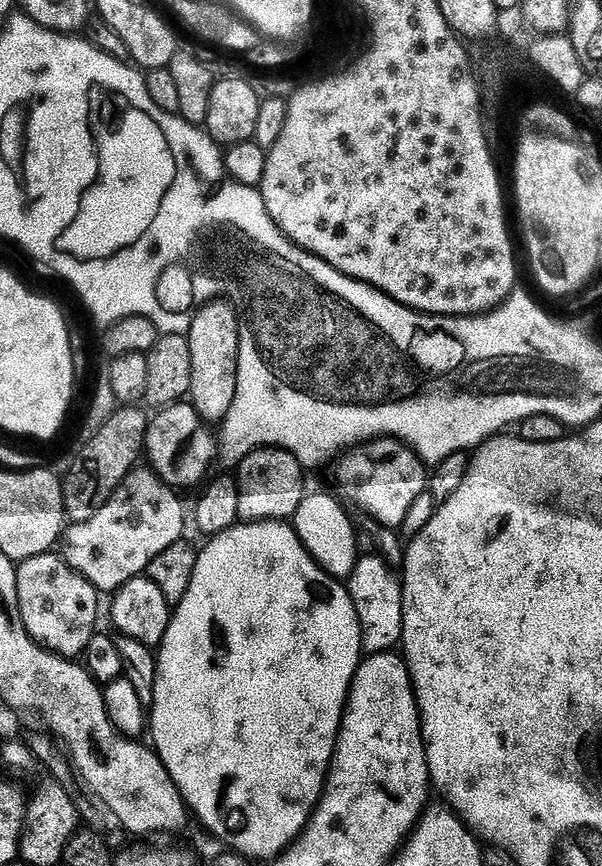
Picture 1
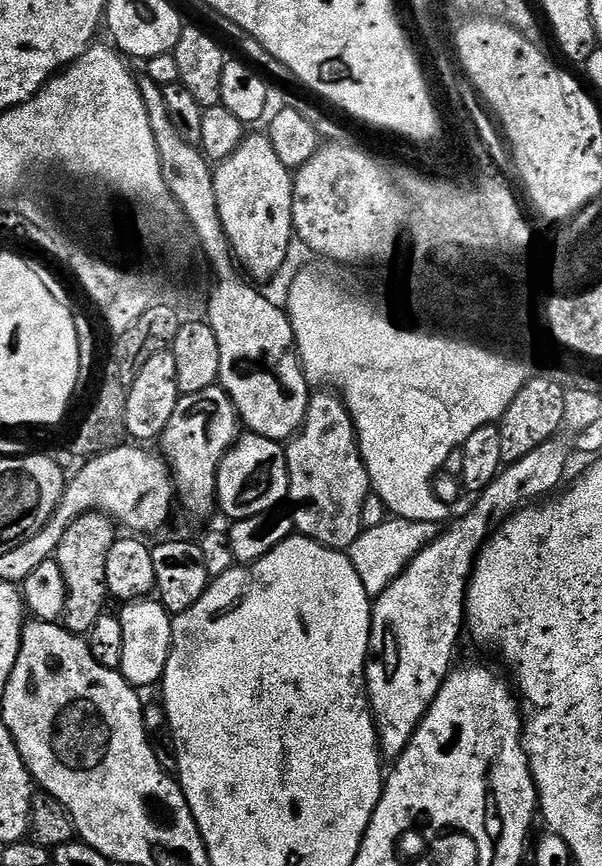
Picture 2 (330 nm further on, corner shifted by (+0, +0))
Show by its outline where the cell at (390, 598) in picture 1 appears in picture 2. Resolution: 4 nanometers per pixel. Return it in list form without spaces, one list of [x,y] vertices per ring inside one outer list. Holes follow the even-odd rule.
[[[385,518],[378,526],[365,528],[352,547],[347,549],[346,555],[351,560],[354,570],[358,570],[358,578],[362,578],[362,586],[366,586],[369,598],[383,594],[402,573],[408,569],[408,564],[432,543],[438,535],[435,524],[401,520],[399,518]]]

